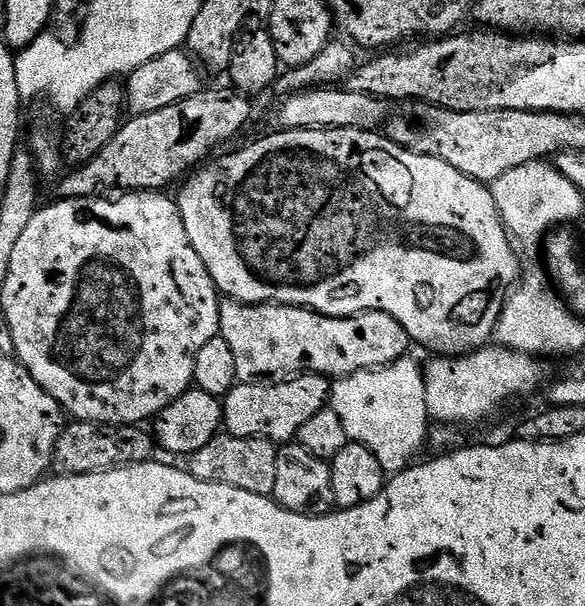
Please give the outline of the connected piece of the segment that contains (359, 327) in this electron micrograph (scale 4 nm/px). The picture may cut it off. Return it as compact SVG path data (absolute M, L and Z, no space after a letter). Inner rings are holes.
M226 298L219 313L221 330L219 338L231 345L235 353L235 369L238 383L268 383L284 381L299 375L323 375L330 381L347 377L356 371L369 371L373 367L385 367L396 359L406 358L411 340L408 333L382 311L364 311L350 315L348 319L336 319L321 315L308 307L283 307L276 303L241 303L238 299Z

